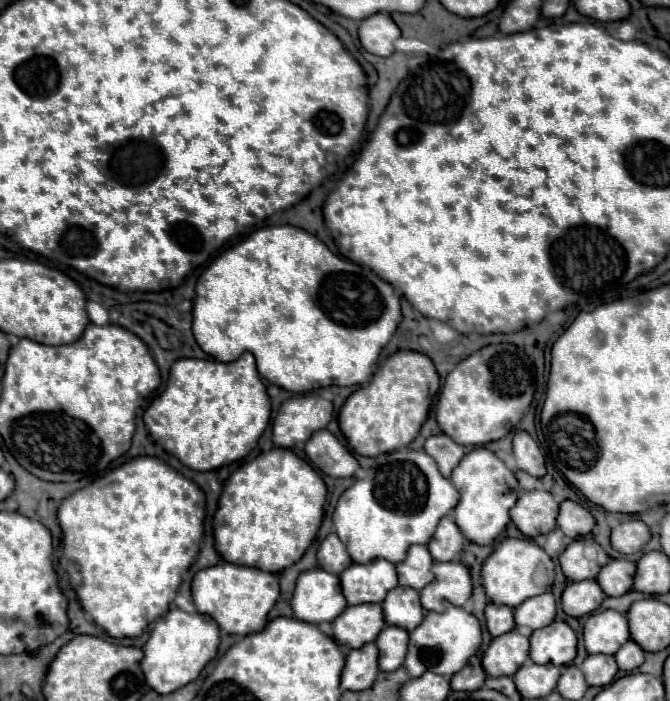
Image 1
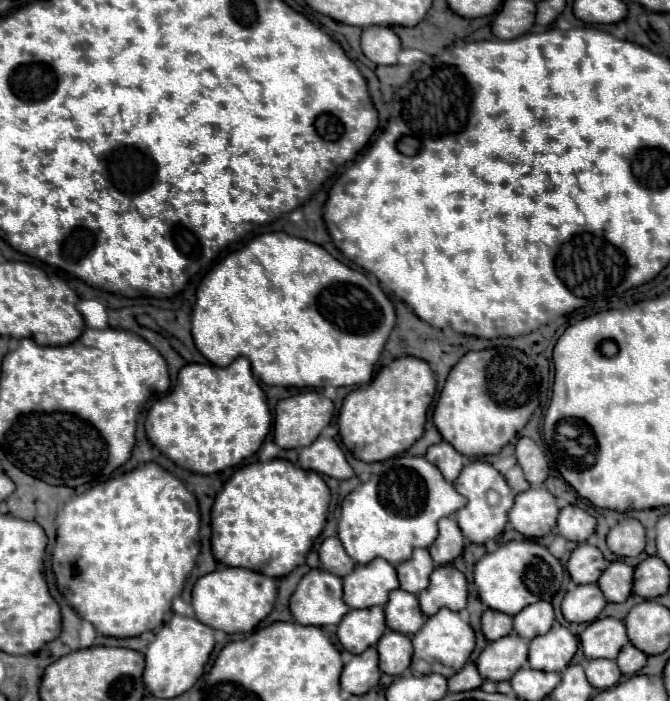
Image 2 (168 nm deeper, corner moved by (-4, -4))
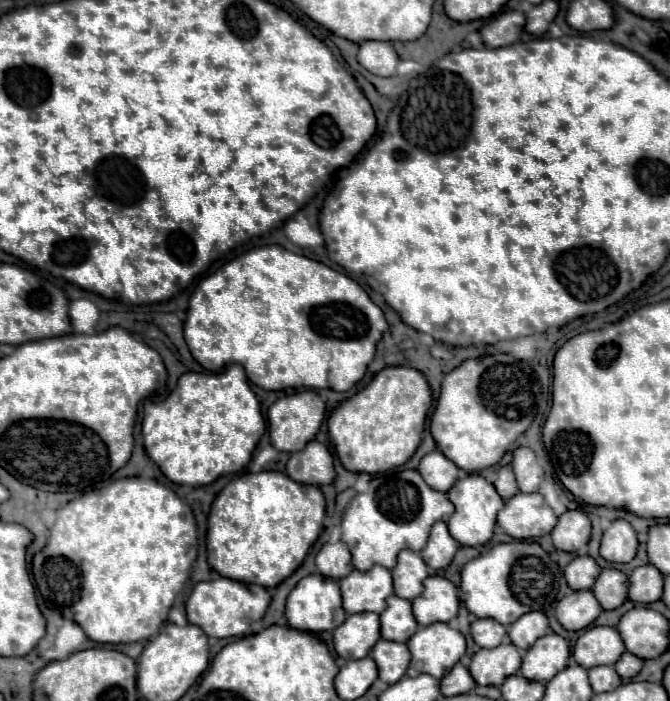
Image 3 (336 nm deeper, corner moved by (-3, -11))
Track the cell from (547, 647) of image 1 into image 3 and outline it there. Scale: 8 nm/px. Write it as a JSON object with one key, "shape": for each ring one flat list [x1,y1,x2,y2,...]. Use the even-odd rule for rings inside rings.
{"shape":[[548,633,540,637,524,655,520,673,526,679,534,679,540,683,548,683,558,671,562,671,568,663,570,649,564,637,556,633]]}

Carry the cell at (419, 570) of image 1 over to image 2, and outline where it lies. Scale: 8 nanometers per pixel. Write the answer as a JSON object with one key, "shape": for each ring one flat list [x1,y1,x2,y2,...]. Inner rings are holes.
{"shape":[[417,548,413,552,411,560,397,566,401,588,407,592,413,592,413,594,419,594,421,590,429,588,429,576,431,576,433,568,435,568,435,564,433,564,429,552,423,548]]}

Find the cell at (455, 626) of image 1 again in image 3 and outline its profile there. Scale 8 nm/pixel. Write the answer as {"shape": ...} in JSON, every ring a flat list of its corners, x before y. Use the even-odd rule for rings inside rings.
{"shape":[[432,623,428,627,420,627,410,637,408,649,412,653,412,661,406,671,410,677,428,673,442,679,464,655,466,639,446,623]]}

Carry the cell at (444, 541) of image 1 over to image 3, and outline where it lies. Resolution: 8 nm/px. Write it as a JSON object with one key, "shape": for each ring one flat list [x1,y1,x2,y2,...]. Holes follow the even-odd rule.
{"shape":[[444,521,434,523,430,531,430,539,426,543,426,565,430,569,442,569,448,567,454,553,458,551,458,543,448,533,448,527]]}

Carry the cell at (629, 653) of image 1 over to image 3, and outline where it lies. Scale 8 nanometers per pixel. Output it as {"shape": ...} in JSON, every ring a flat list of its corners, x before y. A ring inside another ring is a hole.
{"shape":[[628,651,618,659,618,663,614,665,616,667,616,671,618,671,618,675,622,677,622,679,632,679,634,675,638,675,640,673,640,669,642,669,642,659,638,659,636,655,630,655]]}

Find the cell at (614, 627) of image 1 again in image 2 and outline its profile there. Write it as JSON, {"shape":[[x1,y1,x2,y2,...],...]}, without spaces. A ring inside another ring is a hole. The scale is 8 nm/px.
{"shape":[[599,618,581,634,581,646,587,658,615,660,627,642,627,628,617,618]]}

